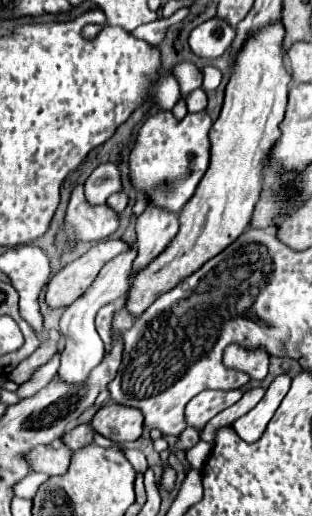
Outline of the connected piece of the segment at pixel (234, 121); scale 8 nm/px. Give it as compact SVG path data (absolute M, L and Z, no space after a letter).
M275 23L271 31L263 31L255 43L247 43L239 63L225 89L225 103L219 119L209 133L211 139L211 163L201 179L193 199L183 207L179 221L181 229L177 237L161 251L145 269L137 271L127 293L129 315L143 315L143 311L165 291L171 291L185 277L193 275L211 257L231 245L249 225L255 203L261 195L263 171L271 149L281 137L281 121L287 107L287 91L291 75L283 63L283 37L285 29Z

